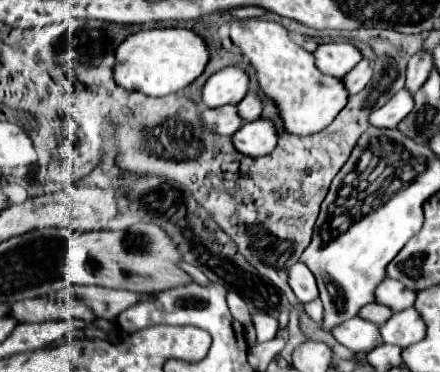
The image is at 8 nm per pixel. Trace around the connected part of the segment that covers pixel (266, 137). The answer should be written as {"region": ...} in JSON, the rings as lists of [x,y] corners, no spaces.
{"region":[[[258,118],[256,122],[244,124],[232,136],[232,142],[236,150],[244,156],[250,156],[250,158],[266,156],[276,148],[276,128],[270,120]]]}

